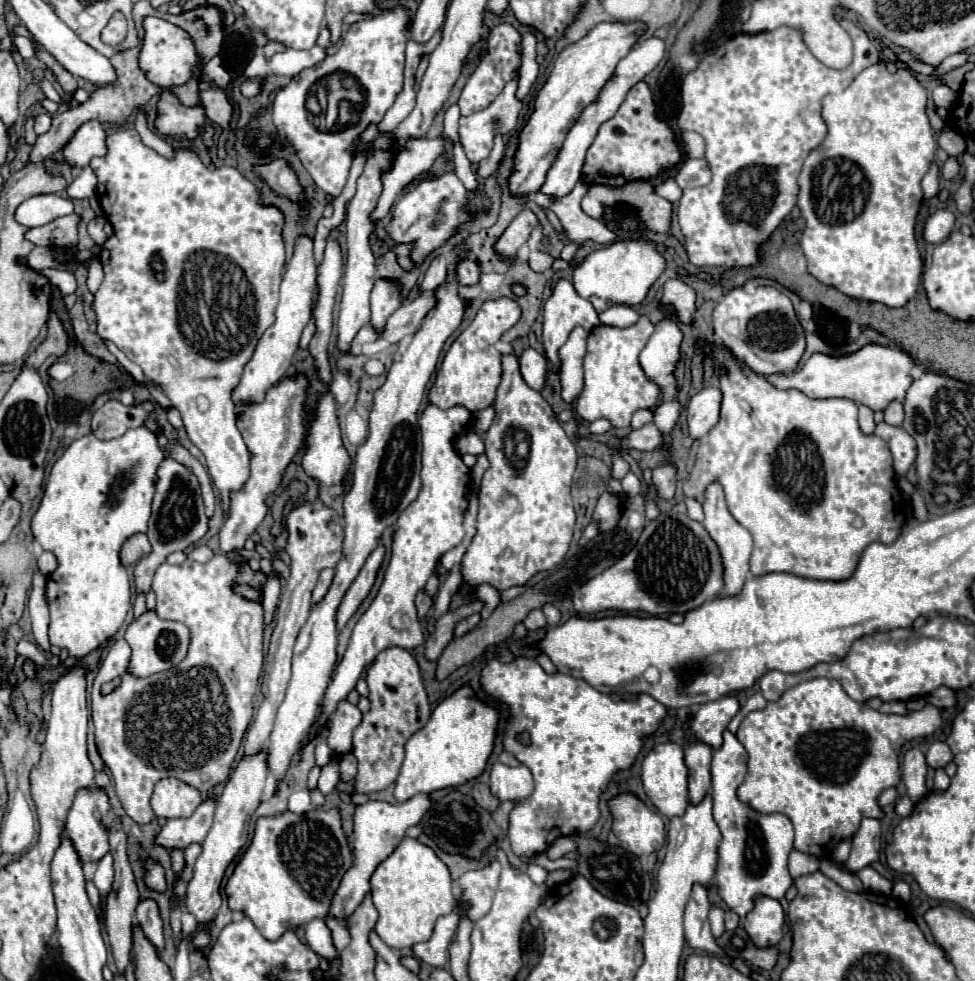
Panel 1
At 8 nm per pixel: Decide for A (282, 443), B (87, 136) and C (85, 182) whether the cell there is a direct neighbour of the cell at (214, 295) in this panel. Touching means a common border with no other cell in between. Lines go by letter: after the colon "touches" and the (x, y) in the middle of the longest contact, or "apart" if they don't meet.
A: touches (249, 460)
B: touches (106, 149)
C: touches (97, 178)

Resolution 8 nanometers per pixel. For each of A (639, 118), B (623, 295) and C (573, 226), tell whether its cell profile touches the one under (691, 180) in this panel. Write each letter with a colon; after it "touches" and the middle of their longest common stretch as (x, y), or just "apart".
A: touches (677, 164)
B: apart
C: apart

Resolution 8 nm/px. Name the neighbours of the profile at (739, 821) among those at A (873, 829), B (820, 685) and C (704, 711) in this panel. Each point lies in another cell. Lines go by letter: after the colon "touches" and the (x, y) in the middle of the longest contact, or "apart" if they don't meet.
A: apart
B: touches (749, 804)
C: touches (722, 740)

